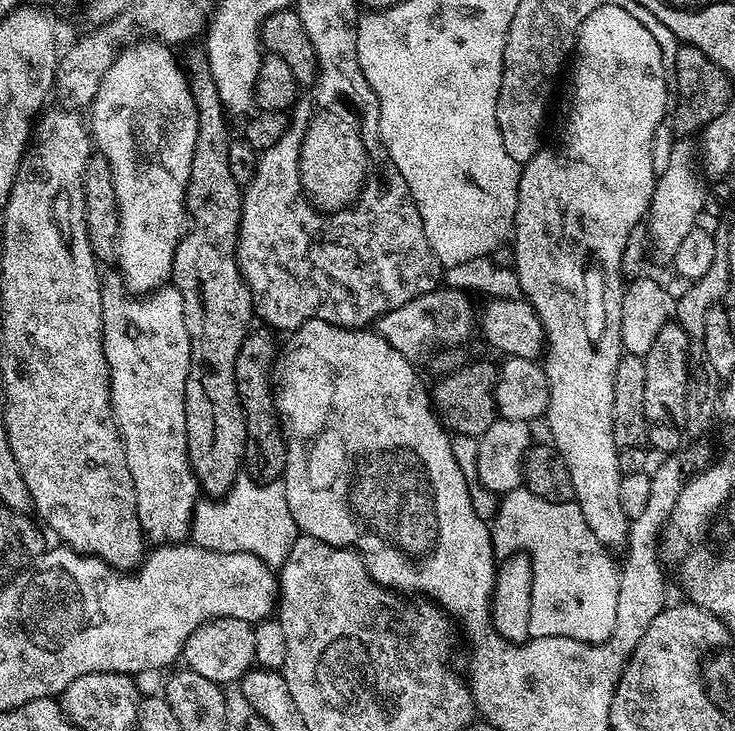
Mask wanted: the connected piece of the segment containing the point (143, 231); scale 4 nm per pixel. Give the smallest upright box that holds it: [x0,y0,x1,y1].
[90,38,198,294]

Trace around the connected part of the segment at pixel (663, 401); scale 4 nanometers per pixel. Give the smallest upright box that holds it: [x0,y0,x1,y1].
[644,322,690,454]

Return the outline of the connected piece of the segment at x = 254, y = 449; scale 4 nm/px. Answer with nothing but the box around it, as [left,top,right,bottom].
[234,326,288,482]

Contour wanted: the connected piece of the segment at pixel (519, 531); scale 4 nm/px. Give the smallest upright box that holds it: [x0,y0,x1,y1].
[498,487,620,642]

